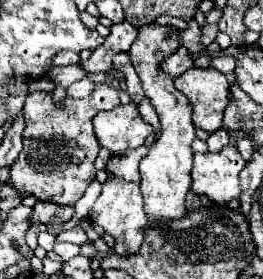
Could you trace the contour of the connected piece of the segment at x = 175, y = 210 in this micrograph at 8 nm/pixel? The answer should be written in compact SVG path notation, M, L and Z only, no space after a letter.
M158 22L146 24L138 28L138 38L130 46L130 60L142 80L142 88L146 96L150 98L152 106L156 108L162 132L160 138L152 144L150 152L140 162L140 190L144 194L144 208L148 214L148 222L156 224L160 220L168 218L182 218L188 214L186 208L186 194L190 190L190 170L192 170L192 140L194 124L192 124L192 112L190 112L190 100L182 96L174 88L174 78L160 70L162 64L178 50L180 46L180 30L174 26L164 26Z

